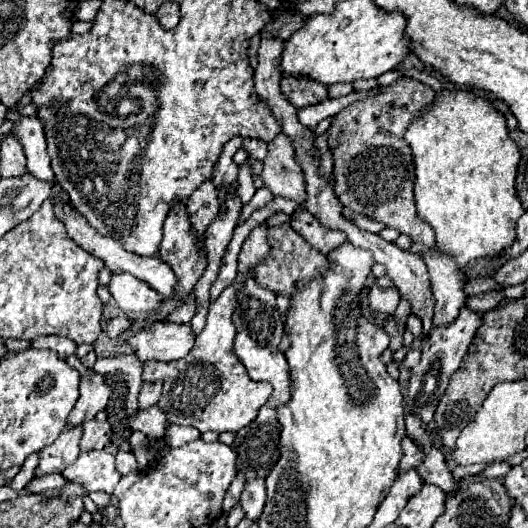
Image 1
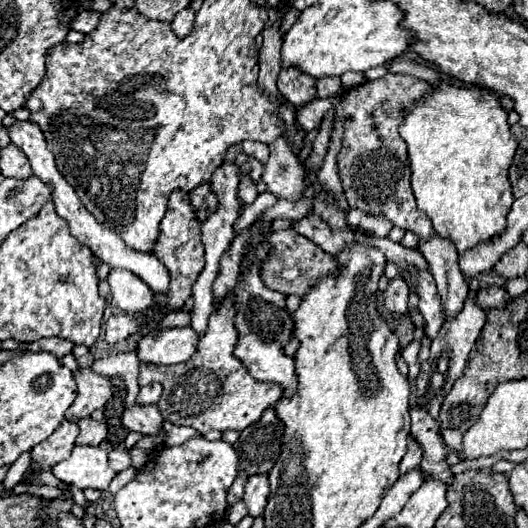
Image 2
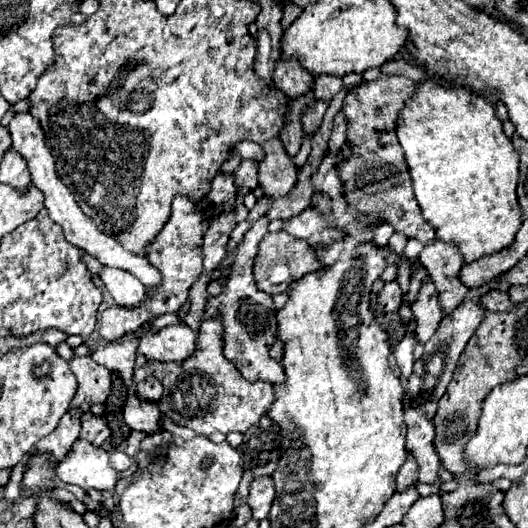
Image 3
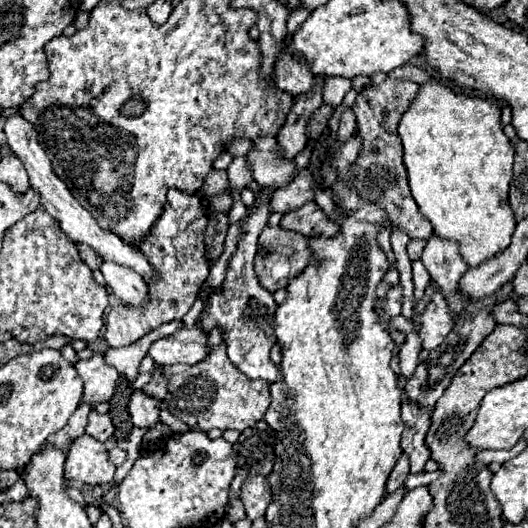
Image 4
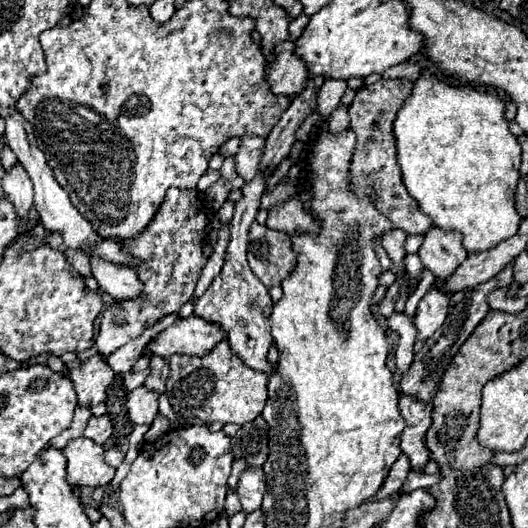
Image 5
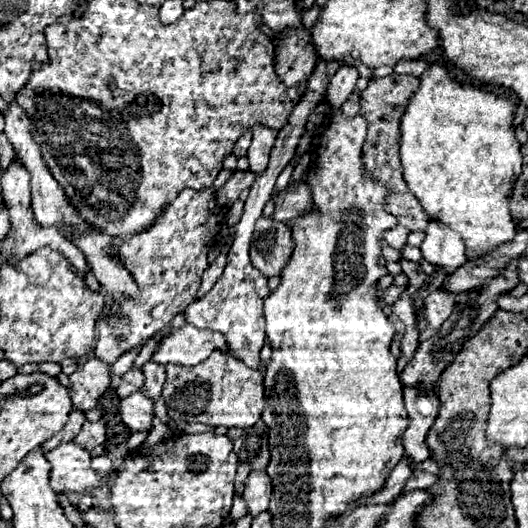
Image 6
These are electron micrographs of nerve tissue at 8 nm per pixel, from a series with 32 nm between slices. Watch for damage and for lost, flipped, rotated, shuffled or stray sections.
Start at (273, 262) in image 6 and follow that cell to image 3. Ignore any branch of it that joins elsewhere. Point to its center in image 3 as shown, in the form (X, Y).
(279, 248)

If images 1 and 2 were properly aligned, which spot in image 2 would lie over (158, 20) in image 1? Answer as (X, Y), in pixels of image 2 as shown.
(176, 30)

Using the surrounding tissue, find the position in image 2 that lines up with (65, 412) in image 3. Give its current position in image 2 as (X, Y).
(64, 417)

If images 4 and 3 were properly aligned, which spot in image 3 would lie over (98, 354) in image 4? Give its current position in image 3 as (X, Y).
(89, 350)

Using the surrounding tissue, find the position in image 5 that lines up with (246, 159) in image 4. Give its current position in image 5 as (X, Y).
(239, 159)

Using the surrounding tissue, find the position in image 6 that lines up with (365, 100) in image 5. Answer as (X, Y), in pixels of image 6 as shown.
(376, 93)

